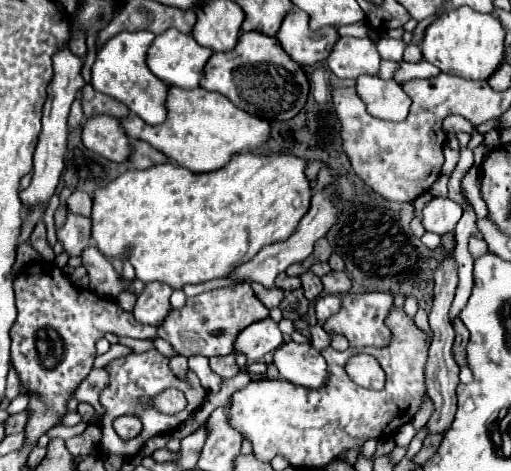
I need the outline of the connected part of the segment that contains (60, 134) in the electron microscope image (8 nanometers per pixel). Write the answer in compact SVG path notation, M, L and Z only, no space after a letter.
M70 48L60 50L54 54L54 80L50 82L48 88L48 100L44 104L44 118L42 118L42 132L38 138L38 146L34 152L34 170L32 170L32 182L26 190L20 192L20 200L26 208L32 208L36 204L46 204L52 194L56 192L60 174L64 170L64 156L66 156L66 146L68 146L68 114L70 114L70 104L76 98L76 94L82 90L86 84L80 76L82 70L82 60L70 52Z

